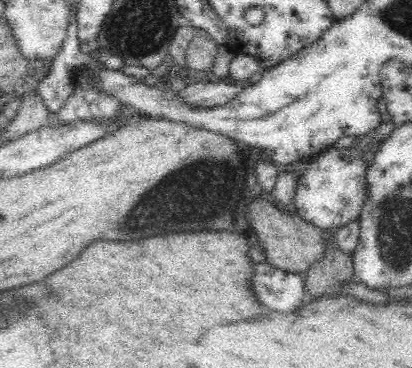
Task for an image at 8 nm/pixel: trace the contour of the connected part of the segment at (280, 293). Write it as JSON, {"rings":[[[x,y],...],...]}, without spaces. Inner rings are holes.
{"rings":[[[267,262],[254,265],[254,276],[250,283],[267,309],[273,311],[295,311],[305,295],[305,275],[277,269]]]}

